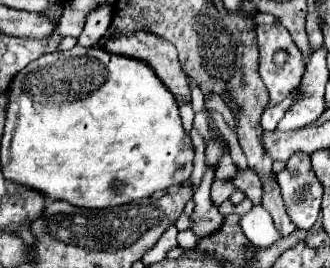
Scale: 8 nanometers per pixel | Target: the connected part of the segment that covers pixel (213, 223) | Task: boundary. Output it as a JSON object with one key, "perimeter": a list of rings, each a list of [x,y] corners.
{"perimeter":[[[206,167],[206,173],[202,175],[202,181],[192,197],[196,203],[196,209],[192,213],[192,219],[194,219],[192,229],[202,237],[210,235],[214,229],[218,229],[224,223],[224,217],[218,213],[218,207],[212,205],[212,201],[210,201],[212,181],[214,181],[214,169]]]}

